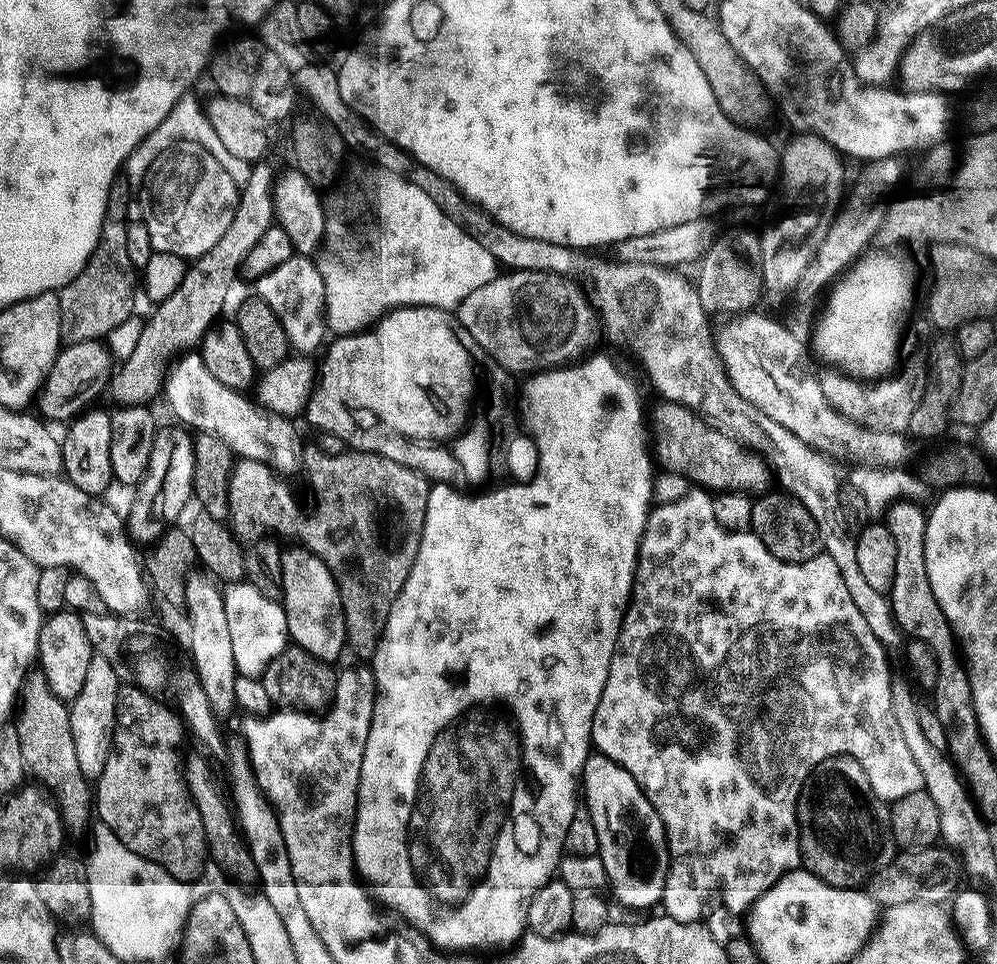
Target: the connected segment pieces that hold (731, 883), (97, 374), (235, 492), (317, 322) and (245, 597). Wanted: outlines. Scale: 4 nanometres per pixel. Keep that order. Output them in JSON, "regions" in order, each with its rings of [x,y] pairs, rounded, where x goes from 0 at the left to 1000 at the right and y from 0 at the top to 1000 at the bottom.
{"regions":[[[[695,508],[691,509],[678,519],[663,522],[659,525],[660,527],[655,526],[653,530],[651,530],[650,545],[644,550],[642,558],[642,579],[640,588],[636,593],[634,620],[620,647],[618,673],[610,686],[610,702],[608,703],[608,712],[602,715],[600,737],[594,739],[593,775],[597,777],[601,783],[610,785],[611,788],[615,788],[617,793],[627,798],[636,807],[636,811],[640,811],[640,815],[648,824],[650,831],[656,836],[660,849],[664,849],[666,864],[670,870],[670,886],[674,891],[670,897],[670,910],[668,911],[668,919],[666,920],[664,942],[672,952],[676,952],[682,959],[699,957],[700,950],[698,950],[698,941],[702,938],[701,932],[698,930],[698,917],[696,914],[690,913],[689,888],[695,888],[698,892],[706,892],[707,898],[722,912],[722,925],[726,928],[726,938],[734,946],[749,947],[751,943],[758,938],[762,929],[768,927],[770,923],[777,920],[777,918],[785,912],[787,906],[797,905],[803,899],[802,861],[798,858],[798,833],[802,827],[802,821],[806,818],[806,813],[810,810],[811,803],[813,803],[825,788],[831,788],[835,784],[852,784],[860,788],[865,795],[865,799],[869,803],[869,807],[873,811],[877,824],[881,829],[888,832],[894,832],[901,828],[909,828],[909,824],[917,824],[918,822],[924,821],[927,816],[925,799],[921,799],[921,794],[918,793],[917,786],[913,783],[913,777],[909,775],[909,770],[905,767],[905,757],[901,757],[901,749],[897,745],[897,737],[895,735],[895,712],[897,702],[895,702],[894,695],[891,694],[891,685],[887,682],[887,672],[883,669],[882,663],[884,661],[877,654],[873,654],[869,641],[861,633],[861,629],[857,629],[857,624],[853,621],[853,616],[849,612],[849,604],[845,604],[845,595],[841,591],[837,579],[823,575],[812,579],[812,583],[804,583],[803,585],[789,585],[788,583],[784,583],[780,579],[776,579],[776,575],[772,575],[772,571],[768,571],[768,566],[764,566],[762,559],[759,558],[753,550],[749,552],[729,552],[720,541],[720,537],[716,535],[714,515],[706,508],[696,509],[700,510],[695,510]]],[[[79,353],[77,357],[64,357],[60,365],[56,369],[54,380],[48,385],[48,391],[44,393],[44,400],[38,408],[38,419],[40,415],[39,430],[45,437],[64,436],[68,438],[77,429],[85,426],[89,422],[88,419],[100,406],[107,404],[110,398],[110,391],[114,386],[114,378],[112,382],[112,373],[108,370],[108,365],[104,362],[105,358],[99,353]]],[[[313,463],[308,466],[307,472],[303,477],[303,490],[309,493],[309,498],[313,501],[313,510],[317,513],[317,535],[308,535],[301,528],[301,523],[297,520],[297,515],[293,511],[293,506],[288,502],[284,493],[278,492],[270,481],[265,481],[261,477],[238,476],[233,487],[233,496],[229,505],[229,538],[234,554],[238,560],[246,565],[258,564],[266,558],[281,558],[279,556],[294,556],[297,560],[302,560],[304,567],[313,576],[318,577],[320,581],[329,588],[333,593],[333,599],[337,601],[337,607],[341,613],[341,628],[345,630],[345,655],[347,657],[347,668],[353,676],[358,680],[358,686],[369,687],[376,682],[378,672],[385,662],[385,656],[388,654],[389,643],[393,640],[396,624],[401,619],[401,614],[405,610],[407,600],[411,595],[411,591],[415,587],[415,583],[421,574],[421,563],[423,562],[423,552],[425,543],[427,541],[427,521],[429,520],[430,499],[421,491],[413,485],[403,483],[399,479],[395,479],[391,475],[383,475],[374,469],[358,469],[344,473],[332,473],[323,468],[319,463]]],[[[294,263],[283,276],[275,276],[263,288],[255,293],[256,306],[275,322],[279,334],[283,334],[283,340],[287,342],[290,358],[297,361],[298,366],[313,367],[321,356],[326,356],[325,348],[330,348],[329,329],[327,327],[327,297],[325,296],[326,283],[316,274],[316,269],[308,265]]],[[[248,604],[230,605],[224,611],[224,616],[227,645],[231,649],[231,667],[235,670],[238,698],[243,701],[264,702],[267,691],[271,691],[271,687],[275,687],[275,683],[279,683],[279,678],[283,678],[283,674],[291,668],[284,626],[267,620],[267,616],[259,616],[259,612],[255,612],[255,608]]]]}

